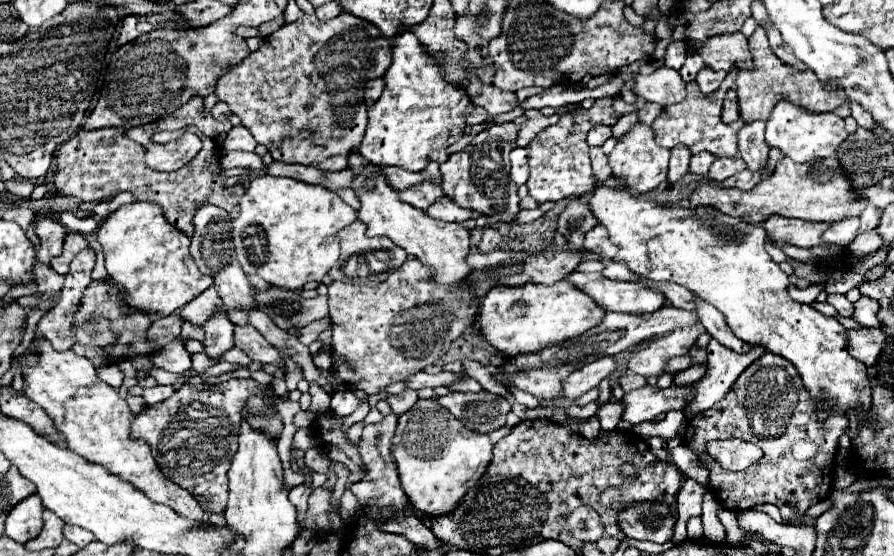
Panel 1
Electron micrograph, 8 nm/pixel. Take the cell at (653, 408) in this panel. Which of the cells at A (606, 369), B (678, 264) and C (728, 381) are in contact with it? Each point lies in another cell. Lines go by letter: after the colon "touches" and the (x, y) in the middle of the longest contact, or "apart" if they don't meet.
A: apart
B: apart
C: touches (690, 398)

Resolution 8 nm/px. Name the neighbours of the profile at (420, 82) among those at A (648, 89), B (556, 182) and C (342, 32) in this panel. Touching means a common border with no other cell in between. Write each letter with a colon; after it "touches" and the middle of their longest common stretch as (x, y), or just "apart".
A: apart
B: apart
C: touches (365, 128)

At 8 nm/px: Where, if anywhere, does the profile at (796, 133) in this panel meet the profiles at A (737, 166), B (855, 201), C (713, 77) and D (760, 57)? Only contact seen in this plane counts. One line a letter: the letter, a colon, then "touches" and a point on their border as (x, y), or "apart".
A: apart
B: touches (809, 160)
C: apart
D: touches (798, 106)

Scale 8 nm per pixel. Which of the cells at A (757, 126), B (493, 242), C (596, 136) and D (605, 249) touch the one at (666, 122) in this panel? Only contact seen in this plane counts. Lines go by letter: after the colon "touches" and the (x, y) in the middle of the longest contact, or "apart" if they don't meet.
A: touches (736, 140)
B: apart
C: apart
D: apart

